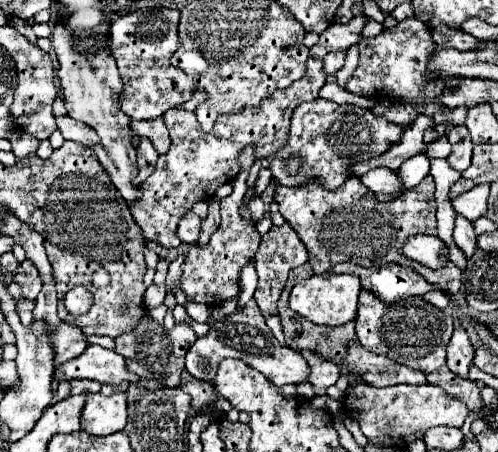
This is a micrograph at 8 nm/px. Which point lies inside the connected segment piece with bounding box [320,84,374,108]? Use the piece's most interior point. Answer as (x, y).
(331, 91)

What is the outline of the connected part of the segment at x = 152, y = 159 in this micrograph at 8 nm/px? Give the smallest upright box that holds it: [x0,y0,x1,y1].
[134,136,158,184]

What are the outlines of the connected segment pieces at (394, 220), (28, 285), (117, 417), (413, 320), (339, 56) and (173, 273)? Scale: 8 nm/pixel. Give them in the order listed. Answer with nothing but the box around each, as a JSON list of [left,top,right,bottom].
[[276,176,462,294],[12,260,40,300],[82,394,128,436],[356,290,482,410],[324,52,346,74],[166,255,184,294]]

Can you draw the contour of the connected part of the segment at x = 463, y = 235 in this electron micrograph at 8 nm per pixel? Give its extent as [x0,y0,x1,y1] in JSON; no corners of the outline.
[454,216,476,258]

